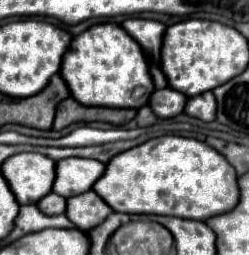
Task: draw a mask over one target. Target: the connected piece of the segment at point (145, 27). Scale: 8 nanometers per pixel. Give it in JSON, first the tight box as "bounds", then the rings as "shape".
{"bounds":[123,18,167,88],"shape":[[[127,18],[123,22],[123,28],[129,32],[131,38],[135,38],[139,42],[143,52],[147,54],[149,72],[151,72],[155,88],[165,88],[167,80],[165,80],[161,66],[159,66],[159,50],[161,50],[165,24],[161,24],[157,20],[145,20],[145,18]]]}

